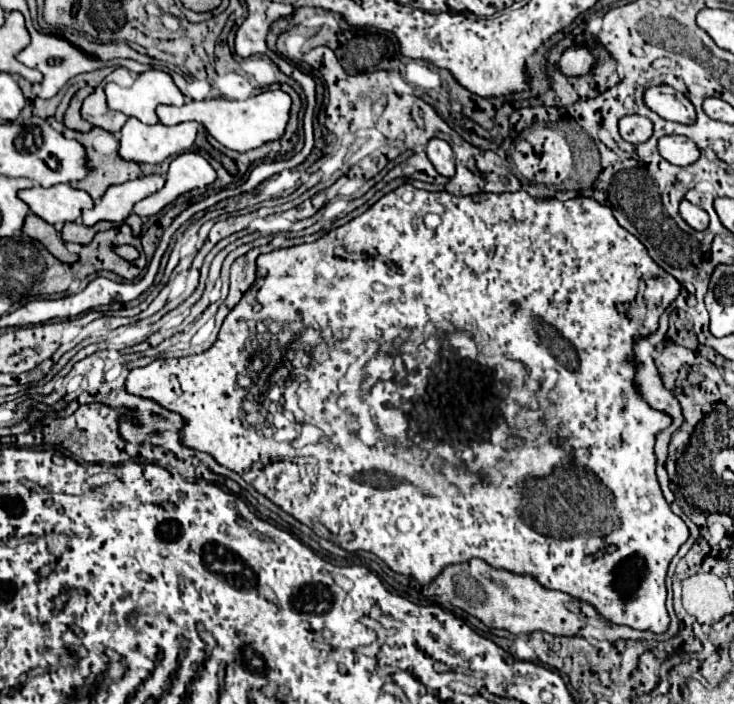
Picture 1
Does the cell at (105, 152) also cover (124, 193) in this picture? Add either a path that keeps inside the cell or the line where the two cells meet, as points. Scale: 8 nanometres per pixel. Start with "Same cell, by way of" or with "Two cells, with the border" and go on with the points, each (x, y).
Two cells, with the border (94, 201), (99, 201), (111, 186), (124, 184), (129, 180), (135, 180), (135, 178), (140, 178), (144, 175)

